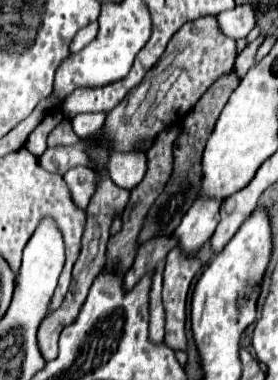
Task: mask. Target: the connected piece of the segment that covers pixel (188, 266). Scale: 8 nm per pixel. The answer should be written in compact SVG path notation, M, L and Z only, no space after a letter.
M172 249L164 265L164 309L166 309L166 345L172 349L186 349L186 297L194 275L202 269L196 257L184 257Z

